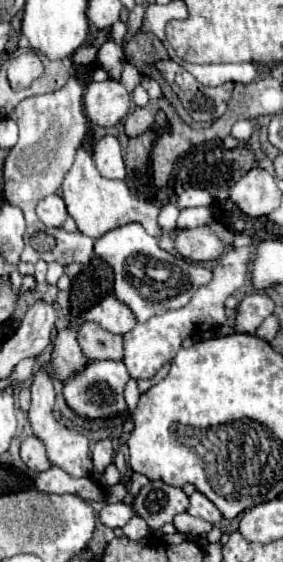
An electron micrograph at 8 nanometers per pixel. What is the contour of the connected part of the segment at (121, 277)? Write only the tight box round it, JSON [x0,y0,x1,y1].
[95,223,213,323]

